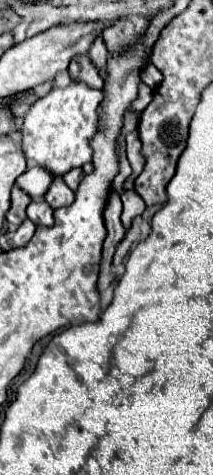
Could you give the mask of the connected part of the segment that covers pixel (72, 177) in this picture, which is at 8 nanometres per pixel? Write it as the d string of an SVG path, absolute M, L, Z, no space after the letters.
M71 169L71 171L67 171L67 173L63 175L63 181L69 185L71 191L77 189L77 185L81 183L81 179L83 179L83 169Z

